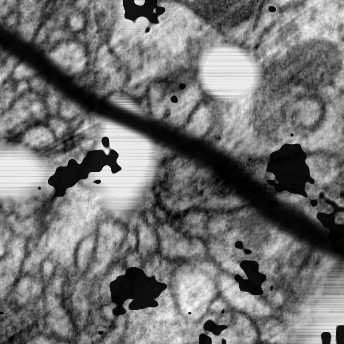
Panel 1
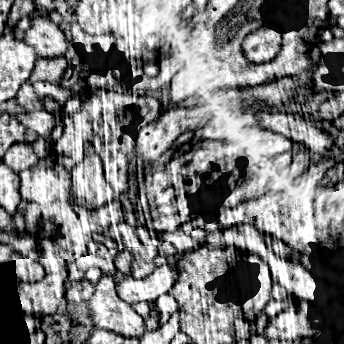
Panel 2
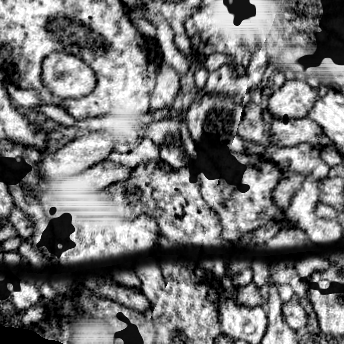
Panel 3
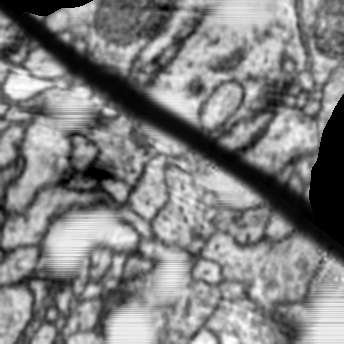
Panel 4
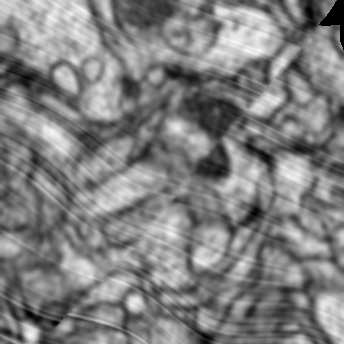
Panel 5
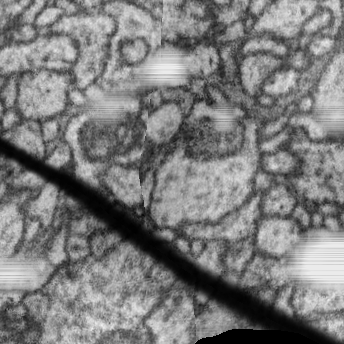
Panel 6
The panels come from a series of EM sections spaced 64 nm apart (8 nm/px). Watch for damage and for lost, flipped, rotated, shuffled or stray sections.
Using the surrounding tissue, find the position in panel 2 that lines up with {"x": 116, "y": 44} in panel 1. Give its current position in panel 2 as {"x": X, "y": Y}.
{"x": 88, "y": 24}

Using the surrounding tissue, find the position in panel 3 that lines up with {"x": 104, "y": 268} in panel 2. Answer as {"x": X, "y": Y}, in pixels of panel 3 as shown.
{"x": 275, "y": 291}

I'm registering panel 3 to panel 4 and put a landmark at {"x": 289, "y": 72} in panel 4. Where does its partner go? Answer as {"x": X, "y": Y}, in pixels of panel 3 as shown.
{"x": 0, "y": 33}

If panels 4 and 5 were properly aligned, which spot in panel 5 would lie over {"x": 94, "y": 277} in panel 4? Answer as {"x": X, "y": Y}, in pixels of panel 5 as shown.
{"x": 218, "y": 319}

